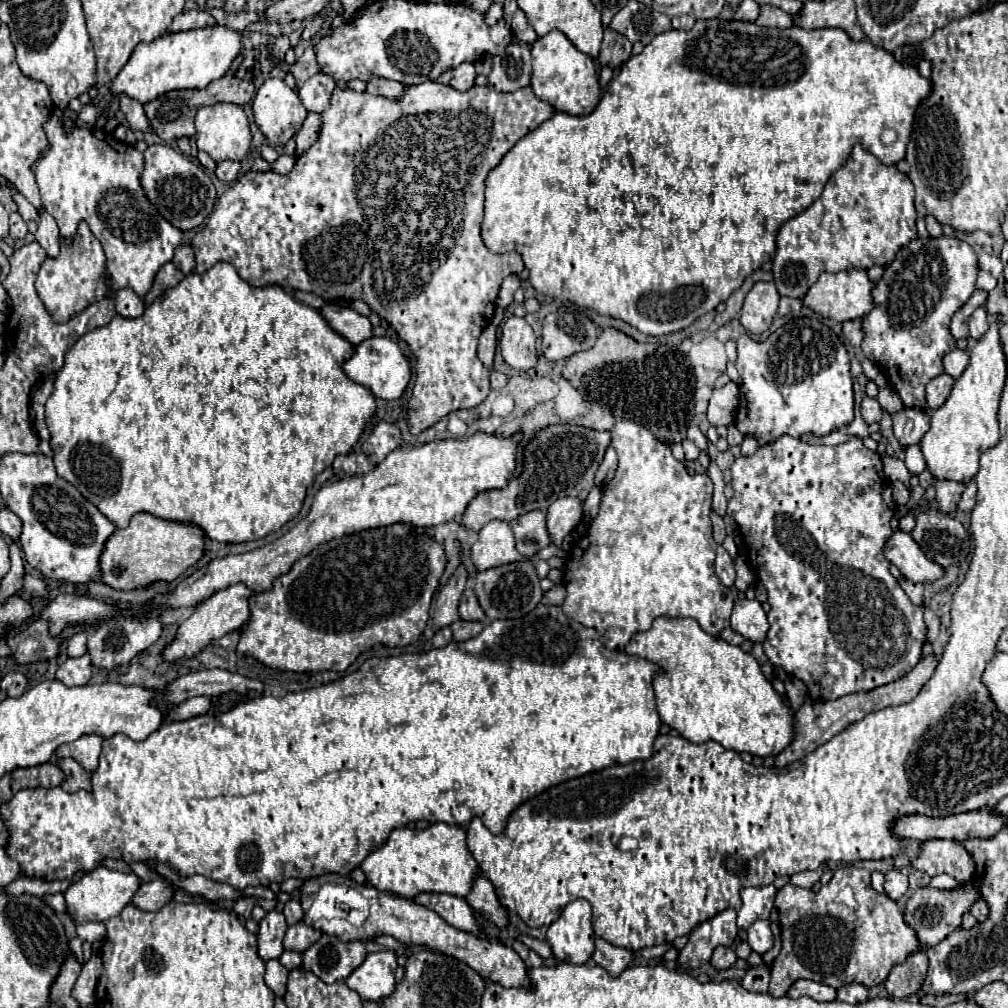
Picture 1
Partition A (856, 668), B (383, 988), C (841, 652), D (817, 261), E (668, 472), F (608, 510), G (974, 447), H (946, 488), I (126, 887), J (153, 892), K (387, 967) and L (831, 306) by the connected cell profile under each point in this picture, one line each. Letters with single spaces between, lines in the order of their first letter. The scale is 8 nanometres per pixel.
A C
B K
D
E F
G
H
I
J
L

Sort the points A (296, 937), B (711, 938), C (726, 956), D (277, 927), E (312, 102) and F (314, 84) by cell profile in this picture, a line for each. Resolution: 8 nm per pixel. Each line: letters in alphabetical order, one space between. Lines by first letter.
A
B
C
D
E F

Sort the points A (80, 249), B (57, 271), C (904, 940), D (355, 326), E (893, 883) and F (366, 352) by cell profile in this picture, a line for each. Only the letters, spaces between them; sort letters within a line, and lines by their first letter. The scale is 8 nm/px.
A B
C
D
E
F

